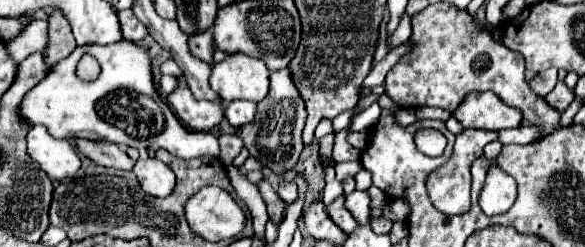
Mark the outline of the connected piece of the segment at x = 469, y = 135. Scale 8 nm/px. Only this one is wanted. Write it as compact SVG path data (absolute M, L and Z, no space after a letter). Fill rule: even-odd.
M463 129L463 133L457 135L455 141L455 149L453 149L453 157L431 175L431 181L427 181L427 189L429 189L429 197L433 201L433 205L445 213L445 215L459 215L465 213L471 207L469 201L469 189L471 189L471 173L469 167L471 163L483 155L483 147L489 141L495 141L497 133L491 133L487 129Z

